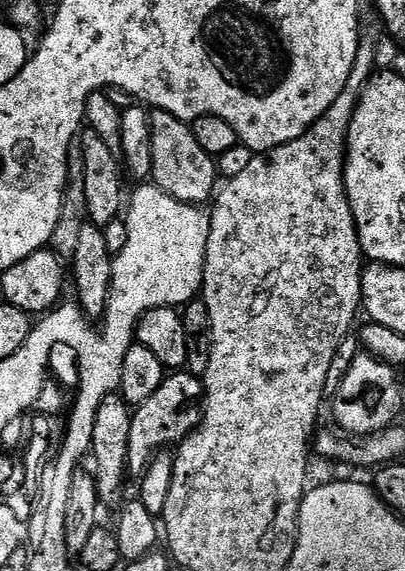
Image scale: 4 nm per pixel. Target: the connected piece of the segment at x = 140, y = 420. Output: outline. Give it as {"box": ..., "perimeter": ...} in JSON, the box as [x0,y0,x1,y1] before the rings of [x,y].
{"box":[128,372,204,475],"perimeter":[[[186,372],[171,373],[160,388],[156,388],[156,392],[152,392],[152,396],[148,396],[148,400],[141,402],[133,411],[132,432],[128,436],[128,470],[131,475],[145,474],[155,457],[153,454],[161,446],[181,442],[195,427],[194,405],[203,401],[204,382],[201,377],[193,378],[190,374],[182,373]]]}

